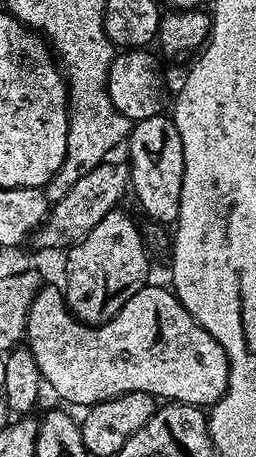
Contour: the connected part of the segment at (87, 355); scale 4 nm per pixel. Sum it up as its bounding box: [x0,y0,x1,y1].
[24,284,230,408]

